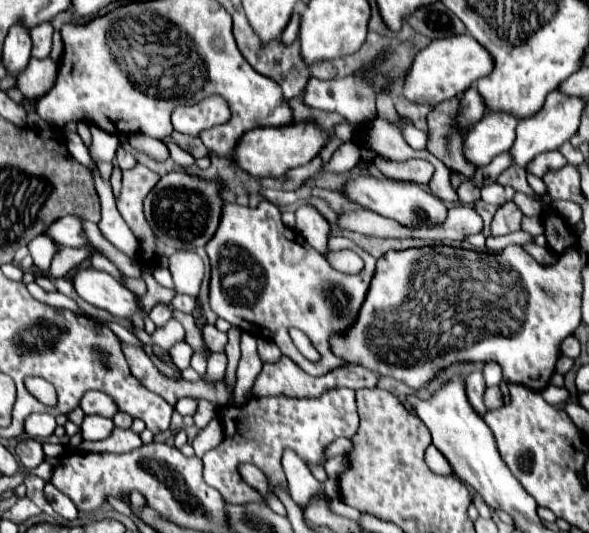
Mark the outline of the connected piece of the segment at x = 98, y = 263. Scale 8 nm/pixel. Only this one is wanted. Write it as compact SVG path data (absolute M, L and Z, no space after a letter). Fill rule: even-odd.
M93 253L93 257L91 257L91 263L93 263L93 267L95 269L101 269L101 271L107 271L109 275L113 275L119 283L123 283L123 279L125 279L125 275L107 259L107 257L103 257L101 253Z

